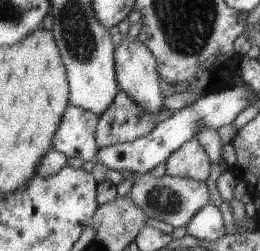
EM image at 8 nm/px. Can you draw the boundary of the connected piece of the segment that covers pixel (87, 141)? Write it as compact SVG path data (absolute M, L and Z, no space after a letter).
M69 105L52 139L52 148L67 157L96 162L99 150L94 138L99 116Z

